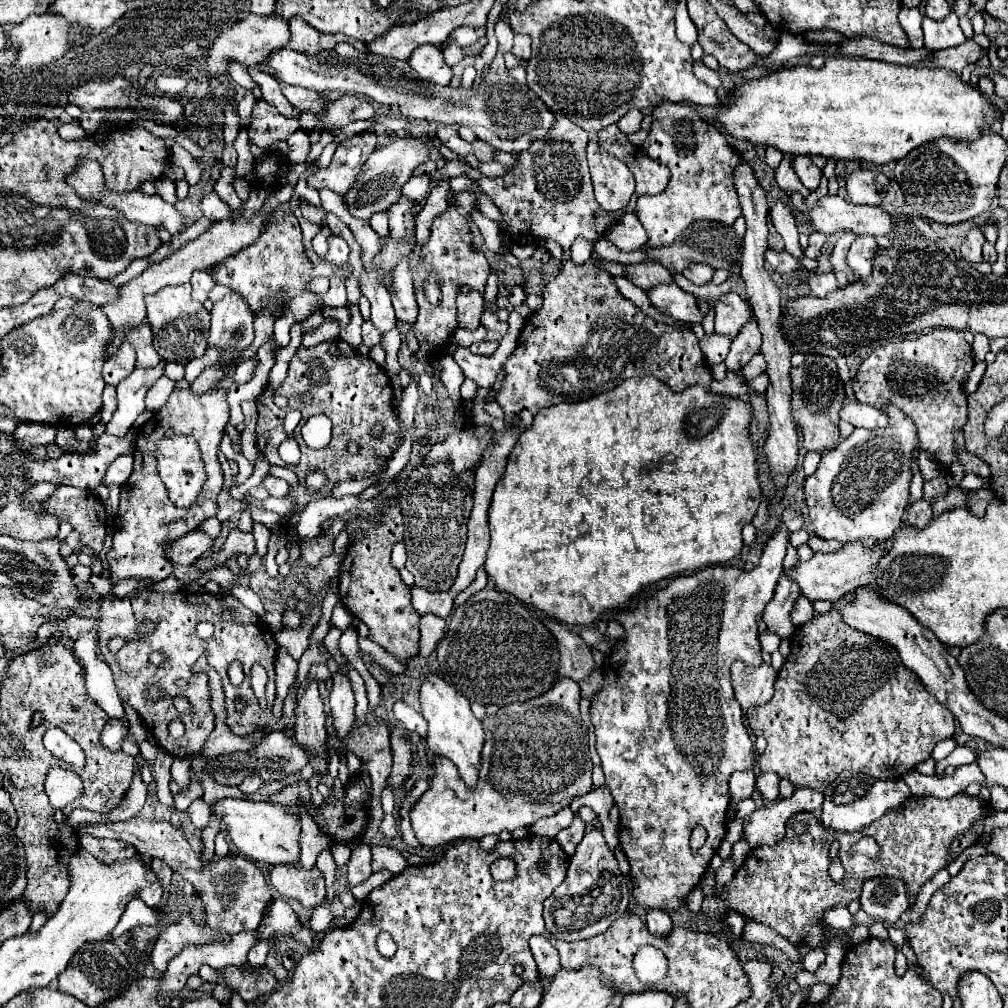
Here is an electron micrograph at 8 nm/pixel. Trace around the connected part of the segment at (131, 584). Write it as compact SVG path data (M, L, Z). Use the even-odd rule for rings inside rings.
M123 579L117 582L112 588L110 595L117 598L124 598L127 594L131 593L137 588L146 587L152 585L154 582L141 581L137 579Z

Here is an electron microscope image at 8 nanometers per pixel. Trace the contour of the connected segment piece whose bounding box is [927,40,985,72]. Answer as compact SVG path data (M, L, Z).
M967 40L965 44L935 52L933 58L927 62L927 66L929 68L947 68L947 70L953 70L953 72L961 72L965 66L975 64L983 54L985 54L985 50L981 46L977 46L973 40Z

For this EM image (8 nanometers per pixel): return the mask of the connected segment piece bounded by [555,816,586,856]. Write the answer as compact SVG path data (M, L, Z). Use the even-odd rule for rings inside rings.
M575 816L572 824L568 828L561 830L556 836L556 841L559 842L561 848L568 856L573 855L577 844L583 839L585 828L585 822L580 817Z

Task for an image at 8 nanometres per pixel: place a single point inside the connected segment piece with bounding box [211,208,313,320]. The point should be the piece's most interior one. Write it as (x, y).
(269, 274)

